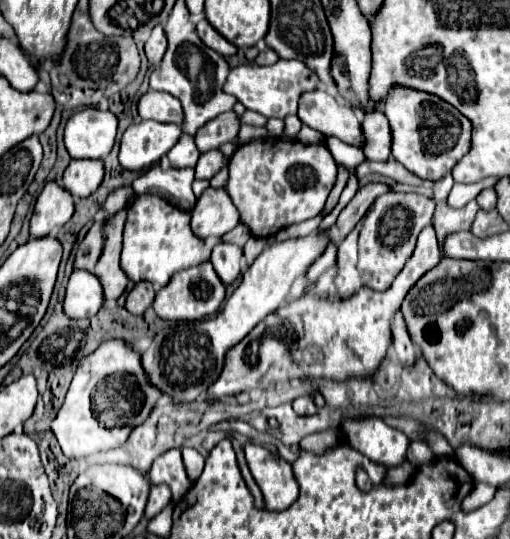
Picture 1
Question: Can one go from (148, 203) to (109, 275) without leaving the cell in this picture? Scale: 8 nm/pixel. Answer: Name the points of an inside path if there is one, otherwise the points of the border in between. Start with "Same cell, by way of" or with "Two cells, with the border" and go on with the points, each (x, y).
Two cells, with the border (130, 280), (127, 273), (121, 268), (120, 255), (122, 252), (126, 217), (129, 208), (134, 204), (138, 195)

